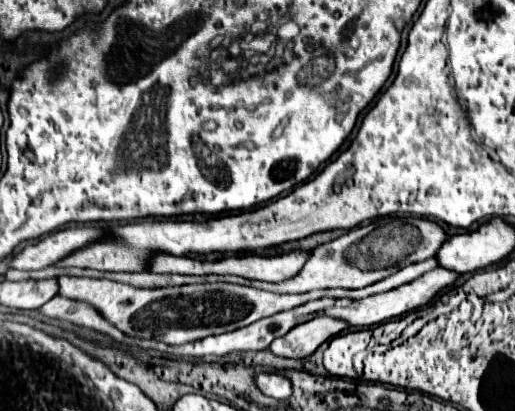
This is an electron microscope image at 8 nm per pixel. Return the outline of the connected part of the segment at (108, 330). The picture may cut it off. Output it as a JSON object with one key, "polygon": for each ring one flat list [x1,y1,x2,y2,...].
{"polygon":[[56,295,46,305,40,307,40,313,46,317,52,317,52,319,62,319,62,321,76,323,80,327,90,327,90,329,102,331,124,345,128,345,128,341,132,341,132,337,120,333,120,329,116,329,114,325,108,325,108,321,104,321,104,317,100,317,100,313,96,313,96,309,92,309,92,305,88,305,84,301,72,301,68,297]]}

